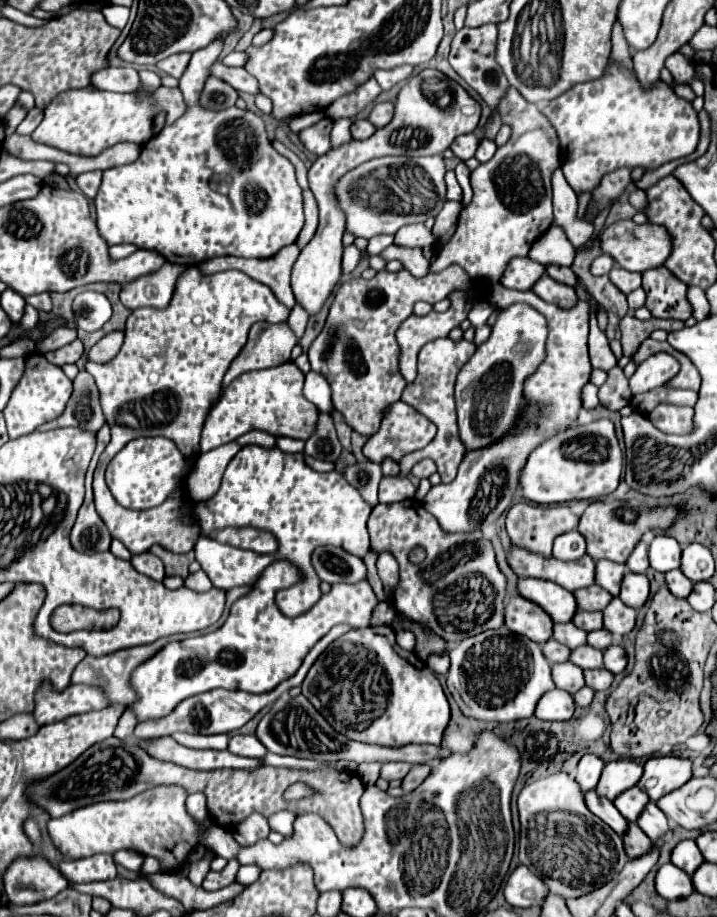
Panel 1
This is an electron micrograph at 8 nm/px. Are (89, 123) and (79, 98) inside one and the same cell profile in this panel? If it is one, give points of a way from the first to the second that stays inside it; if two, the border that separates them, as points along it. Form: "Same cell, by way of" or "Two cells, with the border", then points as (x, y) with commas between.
Same cell, by way of (78, 111)

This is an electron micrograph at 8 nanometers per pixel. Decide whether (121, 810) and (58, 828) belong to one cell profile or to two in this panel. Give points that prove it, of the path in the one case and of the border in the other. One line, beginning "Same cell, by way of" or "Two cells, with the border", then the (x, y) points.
Same cell, by way of (79, 818)

